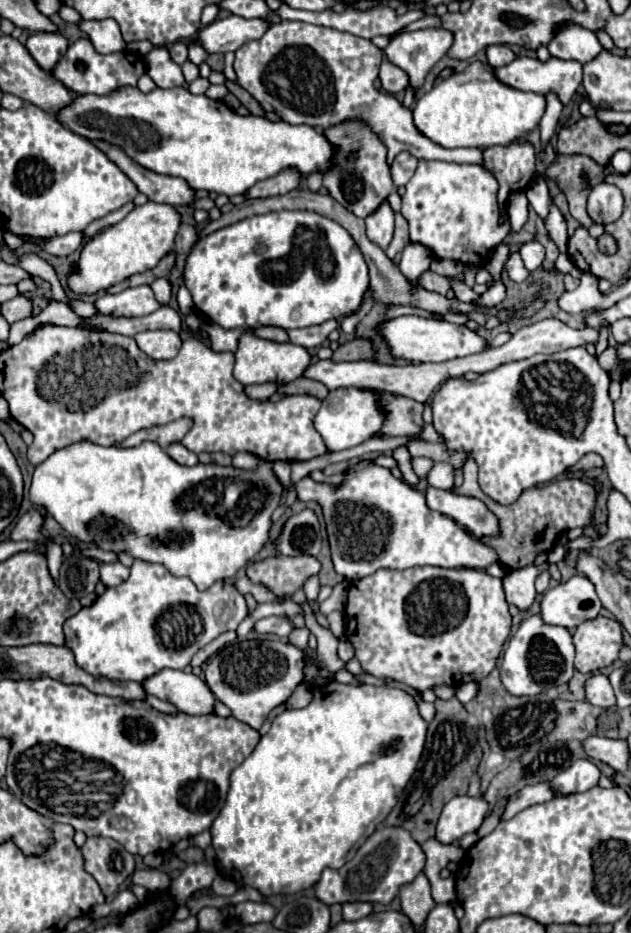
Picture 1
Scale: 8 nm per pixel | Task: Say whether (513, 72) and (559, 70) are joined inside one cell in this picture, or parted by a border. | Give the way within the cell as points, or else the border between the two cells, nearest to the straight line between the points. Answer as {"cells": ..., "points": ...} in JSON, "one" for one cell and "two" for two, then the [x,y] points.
{"cells":"one","points":[[521,74]]}

